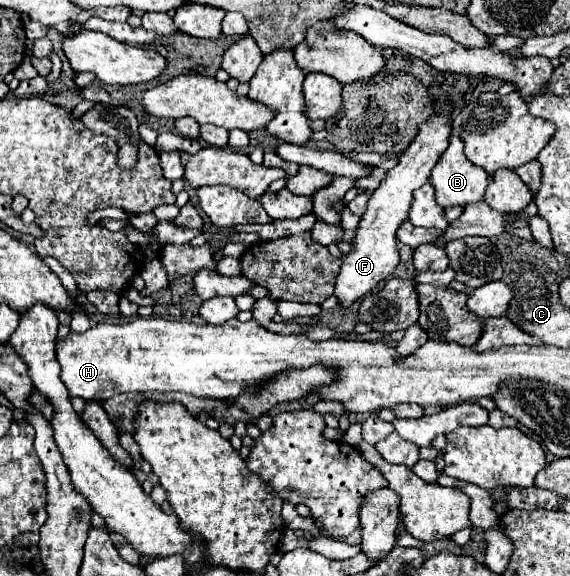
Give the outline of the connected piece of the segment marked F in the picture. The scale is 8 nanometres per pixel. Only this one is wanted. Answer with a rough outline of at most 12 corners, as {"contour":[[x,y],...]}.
{"contour":[[452,101],[370,195],[334,295],[352,307],[398,265],[396,231],[448,147]]}

